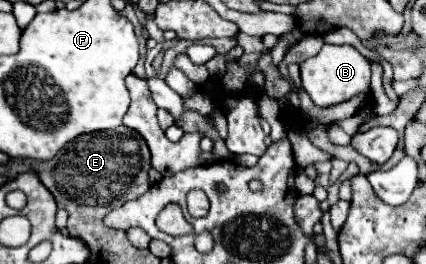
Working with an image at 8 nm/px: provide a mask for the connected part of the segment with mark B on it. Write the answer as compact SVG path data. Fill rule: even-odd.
M324 44L322 50L300 64L302 74L302 88L308 92L312 102L316 106L334 106L340 102L346 102L362 92L370 90L370 64L368 60L352 46L336 46L336 44Z

